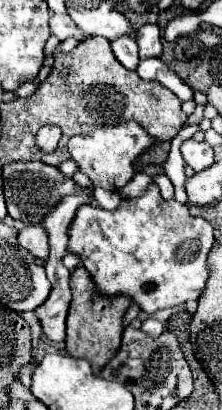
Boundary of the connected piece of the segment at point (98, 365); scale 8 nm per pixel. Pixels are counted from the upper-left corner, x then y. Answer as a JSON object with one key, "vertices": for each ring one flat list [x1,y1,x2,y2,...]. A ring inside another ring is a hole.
{"vertices":[[78,267,70,279,72,285,72,303,66,319,66,351,72,357,80,357,90,361,92,373,100,373,100,369,116,355,122,339,122,317,130,305,126,295,102,297,94,291,94,281,84,267]]}

